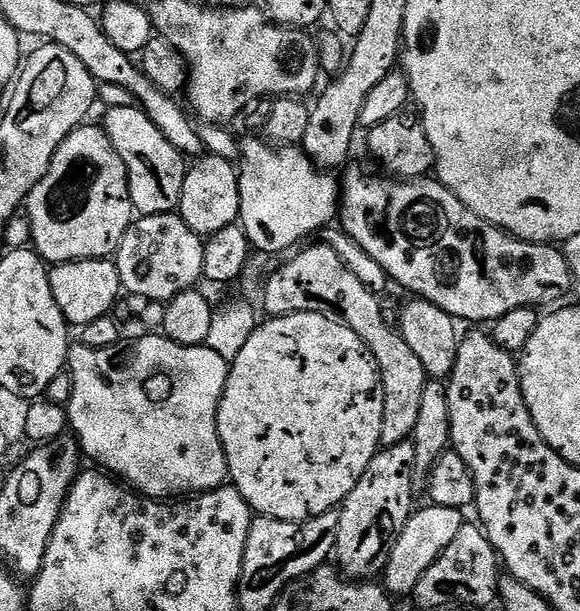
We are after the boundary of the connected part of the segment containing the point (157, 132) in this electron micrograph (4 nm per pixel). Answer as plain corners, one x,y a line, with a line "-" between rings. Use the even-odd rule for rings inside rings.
137,105
115,107
105,114
107,115
103,128
127,167
129,194
134,210
147,217
174,212
180,206
183,195
187,172
186,158
179,151
175,151
171,143
167,143
161,128

